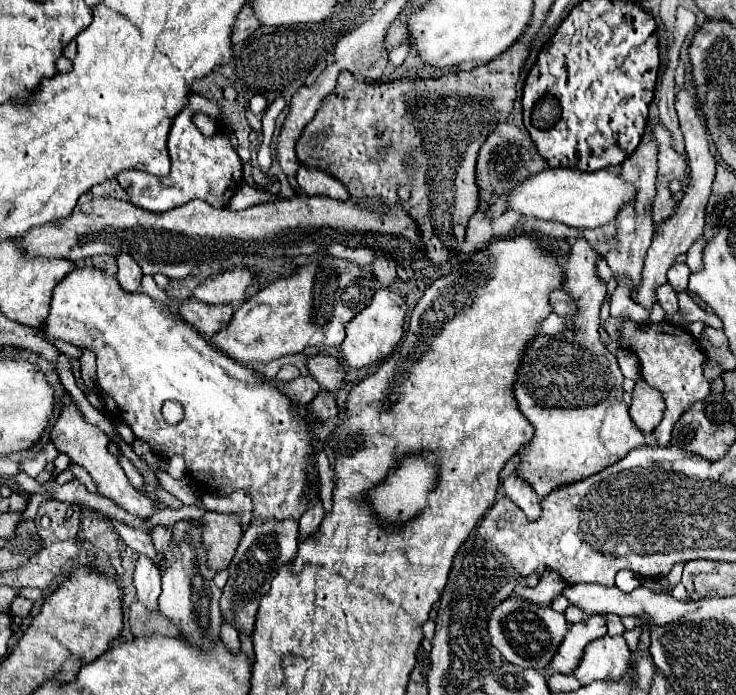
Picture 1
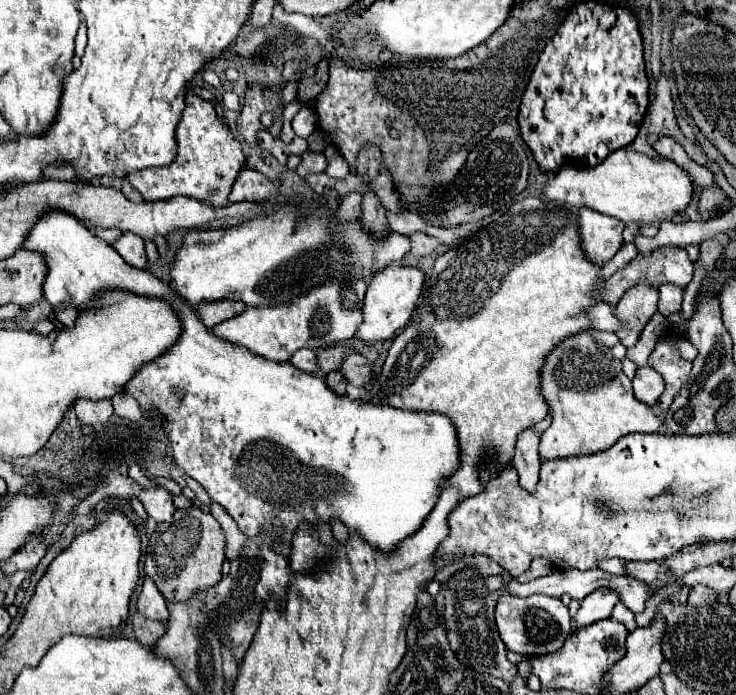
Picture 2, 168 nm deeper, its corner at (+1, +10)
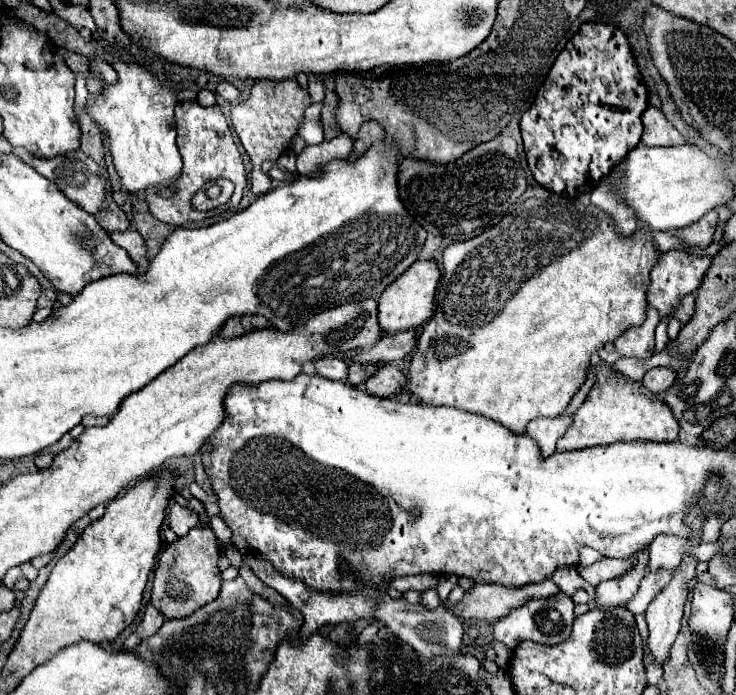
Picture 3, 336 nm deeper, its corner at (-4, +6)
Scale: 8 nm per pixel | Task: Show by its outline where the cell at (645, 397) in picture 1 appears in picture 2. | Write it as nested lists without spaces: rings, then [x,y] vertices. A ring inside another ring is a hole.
[[[650,366],[636,370],[632,386],[634,386],[634,396],[638,400],[642,400],[646,406],[654,406],[664,392],[662,376],[656,370],[652,370]]]

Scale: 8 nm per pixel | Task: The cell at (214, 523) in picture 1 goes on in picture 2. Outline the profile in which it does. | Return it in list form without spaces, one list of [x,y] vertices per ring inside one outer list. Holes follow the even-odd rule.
[[[186,508],[186,510],[176,510],[172,522],[160,522],[156,530],[150,536],[148,548],[146,548],[146,562],[144,562],[144,572],[150,576],[158,590],[164,594],[166,600],[188,600],[196,590],[208,590],[214,584],[220,582],[222,578],[222,564],[226,560],[224,556],[226,550],[226,538],[224,532],[218,524],[218,520],[210,512],[202,512],[200,508]]]

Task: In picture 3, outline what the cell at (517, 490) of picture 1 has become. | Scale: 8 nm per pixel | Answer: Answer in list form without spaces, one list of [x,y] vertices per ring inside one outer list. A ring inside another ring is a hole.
[[[561,414],[555,418],[535,418],[527,424],[527,436],[531,436],[543,456],[551,456],[555,452],[555,442],[567,432],[573,422],[573,414]]]

